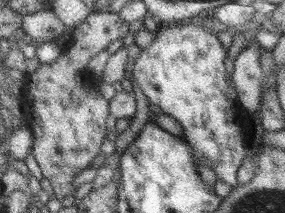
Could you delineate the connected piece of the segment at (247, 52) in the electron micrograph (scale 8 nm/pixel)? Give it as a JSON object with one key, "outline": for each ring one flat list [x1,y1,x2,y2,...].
{"outline":[[257,40,250,42,235,57,231,75,233,86,237,91,238,103,252,113,260,106,261,83,264,78,262,66,258,60,260,48]]}

